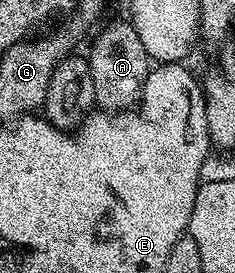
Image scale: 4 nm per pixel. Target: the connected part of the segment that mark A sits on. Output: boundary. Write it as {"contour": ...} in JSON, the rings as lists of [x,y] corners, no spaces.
{"contour":[[[130,21],[111,22],[95,38],[95,43],[91,46],[91,54],[86,55],[89,68],[93,72],[93,84],[95,85],[95,105],[103,112],[122,112],[132,109],[138,103],[143,85],[148,74],[153,69],[151,57],[145,52],[145,47],[141,44],[141,39],[137,37],[137,28],[133,28]]]}

